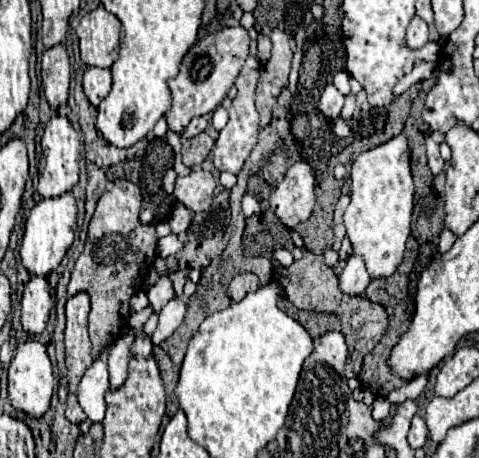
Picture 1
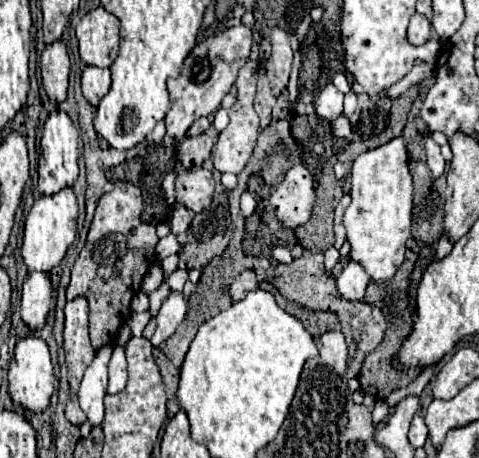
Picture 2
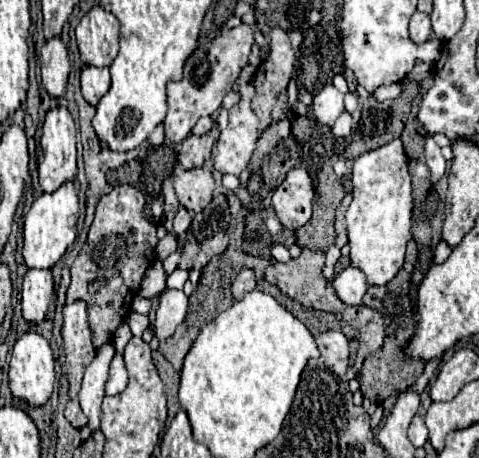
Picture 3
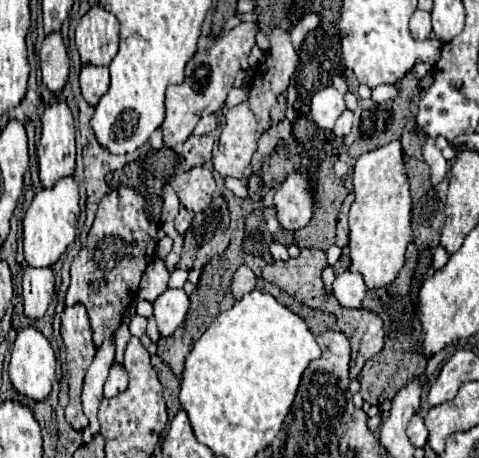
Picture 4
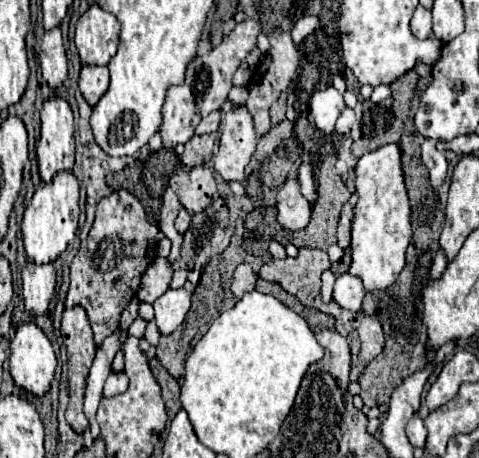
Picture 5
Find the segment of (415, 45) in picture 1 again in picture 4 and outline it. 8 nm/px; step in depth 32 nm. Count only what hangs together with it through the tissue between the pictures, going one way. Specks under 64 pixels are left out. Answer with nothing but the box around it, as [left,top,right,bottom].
[410,10,432,40]

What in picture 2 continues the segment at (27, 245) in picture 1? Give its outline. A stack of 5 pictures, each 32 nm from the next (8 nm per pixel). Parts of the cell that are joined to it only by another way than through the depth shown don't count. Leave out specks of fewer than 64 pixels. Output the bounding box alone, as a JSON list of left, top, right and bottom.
[22,188,78,272]

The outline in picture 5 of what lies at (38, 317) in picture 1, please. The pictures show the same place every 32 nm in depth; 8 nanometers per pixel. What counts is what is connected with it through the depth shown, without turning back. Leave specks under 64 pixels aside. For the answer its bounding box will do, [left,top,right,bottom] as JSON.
[22,262,56,316]

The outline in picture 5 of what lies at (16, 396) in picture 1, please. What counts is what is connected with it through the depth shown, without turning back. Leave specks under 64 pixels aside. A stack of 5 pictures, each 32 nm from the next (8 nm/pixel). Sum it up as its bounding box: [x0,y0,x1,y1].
[10,322,56,396]

